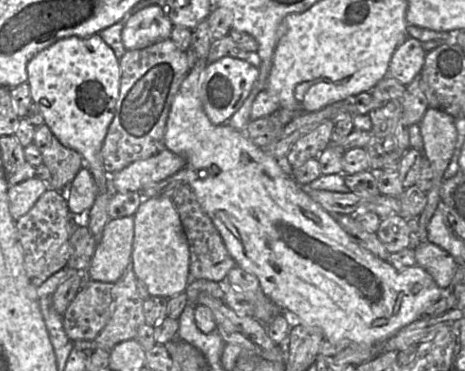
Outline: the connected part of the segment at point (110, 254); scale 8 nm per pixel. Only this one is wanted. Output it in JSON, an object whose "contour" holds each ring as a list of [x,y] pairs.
{"contour":[[[134,215],[109,219],[98,241],[85,277],[114,284],[131,263]]]}

